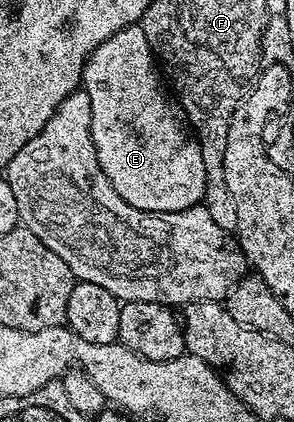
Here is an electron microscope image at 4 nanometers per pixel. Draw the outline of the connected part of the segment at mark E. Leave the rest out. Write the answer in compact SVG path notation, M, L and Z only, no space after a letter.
M132 24L129 28L118 30L118 34L106 38L106 42L102 42L88 55L88 60L84 63L82 90L90 94L92 142L96 160L110 186L114 186L114 190L126 203L143 212L181 212L197 207L203 201L206 168L202 166L202 150L182 127L170 100L168 105L168 100L160 89L159 79L161 80L158 75L158 61L152 54L150 42L146 42L143 27Z

